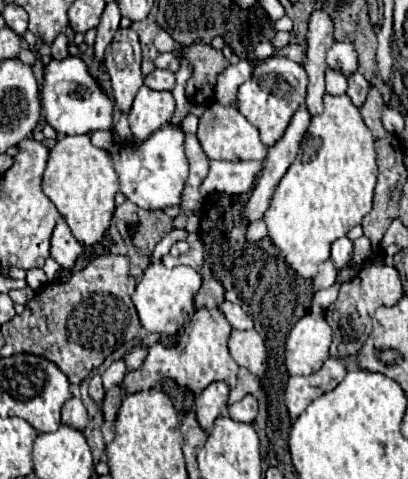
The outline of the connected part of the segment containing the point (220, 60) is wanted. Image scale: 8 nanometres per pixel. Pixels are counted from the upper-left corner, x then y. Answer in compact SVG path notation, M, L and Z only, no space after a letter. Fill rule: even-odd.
M191 44L185 46L183 52L193 64L193 76L185 86L185 96L191 104L211 104L215 102L215 86L217 76L229 66L227 58L221 50L215 50L207 44Z

